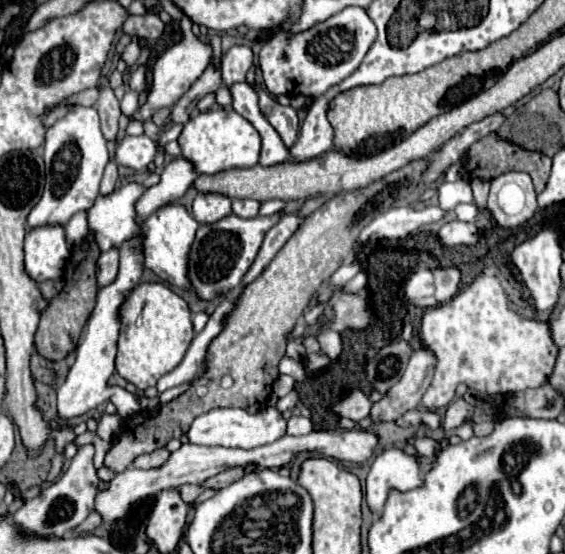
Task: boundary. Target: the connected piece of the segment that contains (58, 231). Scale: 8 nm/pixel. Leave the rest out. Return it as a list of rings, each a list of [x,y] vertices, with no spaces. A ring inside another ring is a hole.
[[[44,224],[42,228],[28,228],[24,240],[26,272],[40,284],[44,280],[62,278],[66,260],[70,256],[62,224]]]

